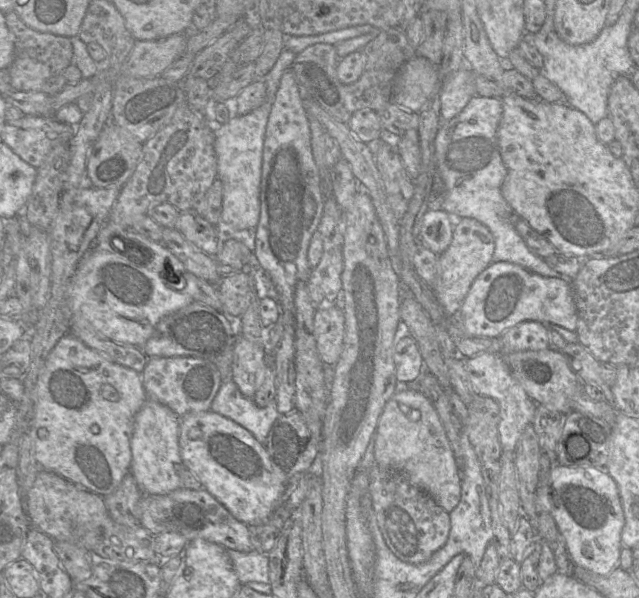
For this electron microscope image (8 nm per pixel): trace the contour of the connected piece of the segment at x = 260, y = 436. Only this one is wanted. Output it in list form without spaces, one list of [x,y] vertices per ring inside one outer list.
[[[232,380],[221,383],[210,410],[244,427],[261,444],[265,443],[272,425],[280,415],[276,399],[266,407],[259,408],[253,399],[240,392]]]

